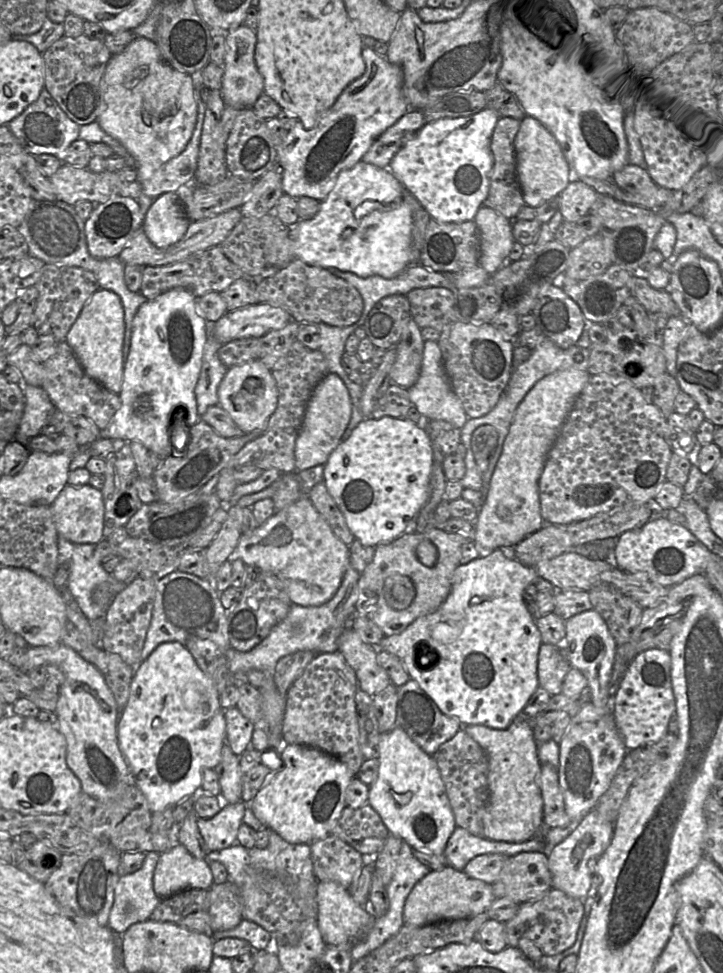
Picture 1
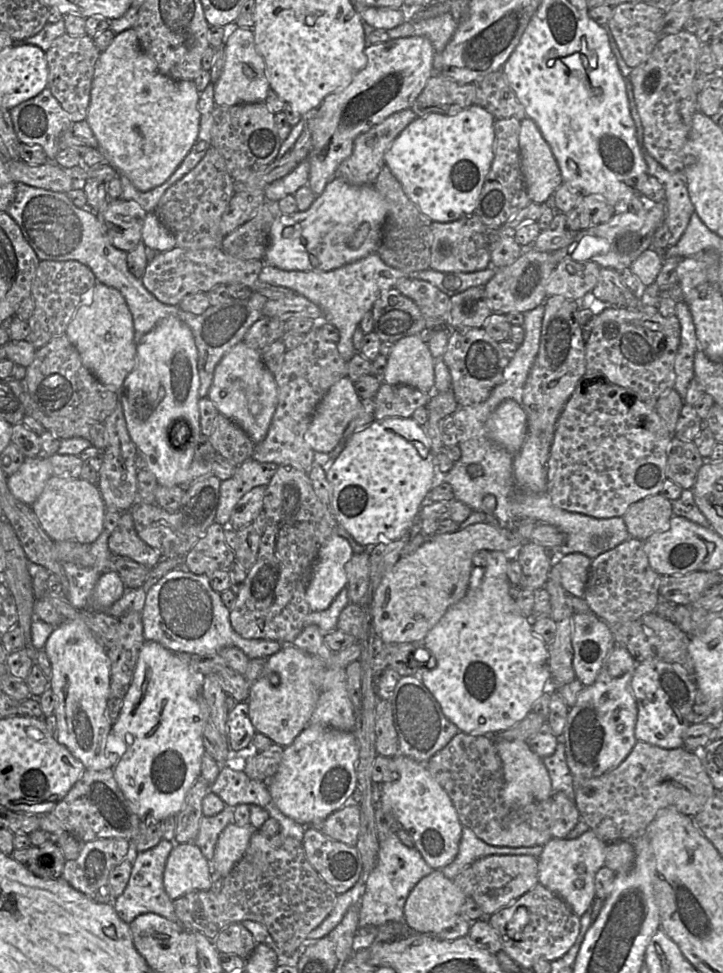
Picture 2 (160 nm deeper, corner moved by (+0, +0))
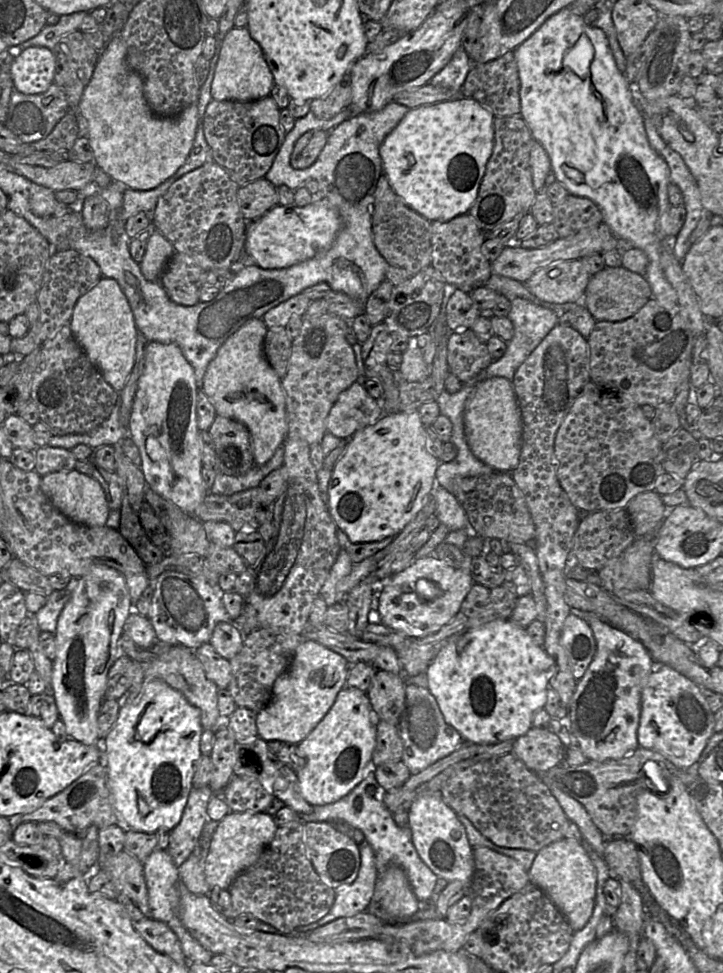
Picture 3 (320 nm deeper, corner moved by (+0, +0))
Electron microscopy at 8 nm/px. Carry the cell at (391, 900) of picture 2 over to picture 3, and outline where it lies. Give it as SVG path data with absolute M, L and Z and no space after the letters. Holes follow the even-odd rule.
M375 771L368 773L347 795L340 800L319 806L313 806L312 811L301 816L304 821L344 822L352 828L362 831L365 841L372 847L375 855L375 865L378 874L390 865L400 866L412 887L418 901L431 900L437 875L421 860L413 843L411 829L408 826L399 827L393 820L392 813L388 811L382 801L377 801L365 793L366 779L375 777Z

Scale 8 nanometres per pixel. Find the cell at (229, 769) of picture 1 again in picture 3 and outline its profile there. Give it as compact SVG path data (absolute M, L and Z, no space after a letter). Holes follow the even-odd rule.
M171 645L164 654L150 663L140 663L132 660L131 666L129 666L129 677L132 680L132 685L126 695L144 682L159 679L181 692L190 704L200 710L203 729L214 730L218 725L220 721L217 697L218 687L206 677L203 665L196 657L194 650L182 645Z

